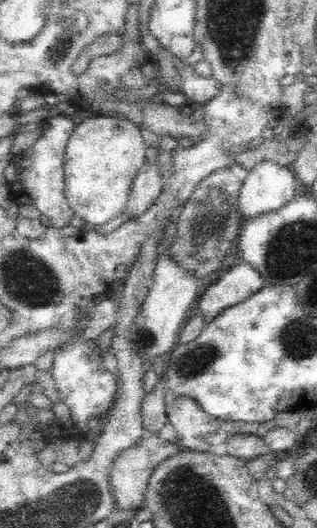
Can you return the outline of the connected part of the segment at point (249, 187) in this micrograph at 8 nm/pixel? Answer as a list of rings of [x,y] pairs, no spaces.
[[[261,161],[249,171],[249,177],[241,187],[237,207],[247,223],[249,219],[259,219],[261,215],[279,211],[301,193],[301,185],[291,167]]]

